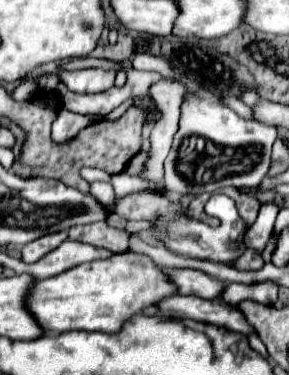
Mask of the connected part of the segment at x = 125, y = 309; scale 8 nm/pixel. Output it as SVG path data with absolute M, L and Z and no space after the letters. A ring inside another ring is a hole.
M127 250L123 254L93 260L89 264L71 268L69 272L61 272L61 276L37 282L29 292L31 298L27 308L37 320L41 320L41 326L53 334L69 330L119 332L135 314L173 294L177 294L177 286L161 266L157 266L145 254Z

